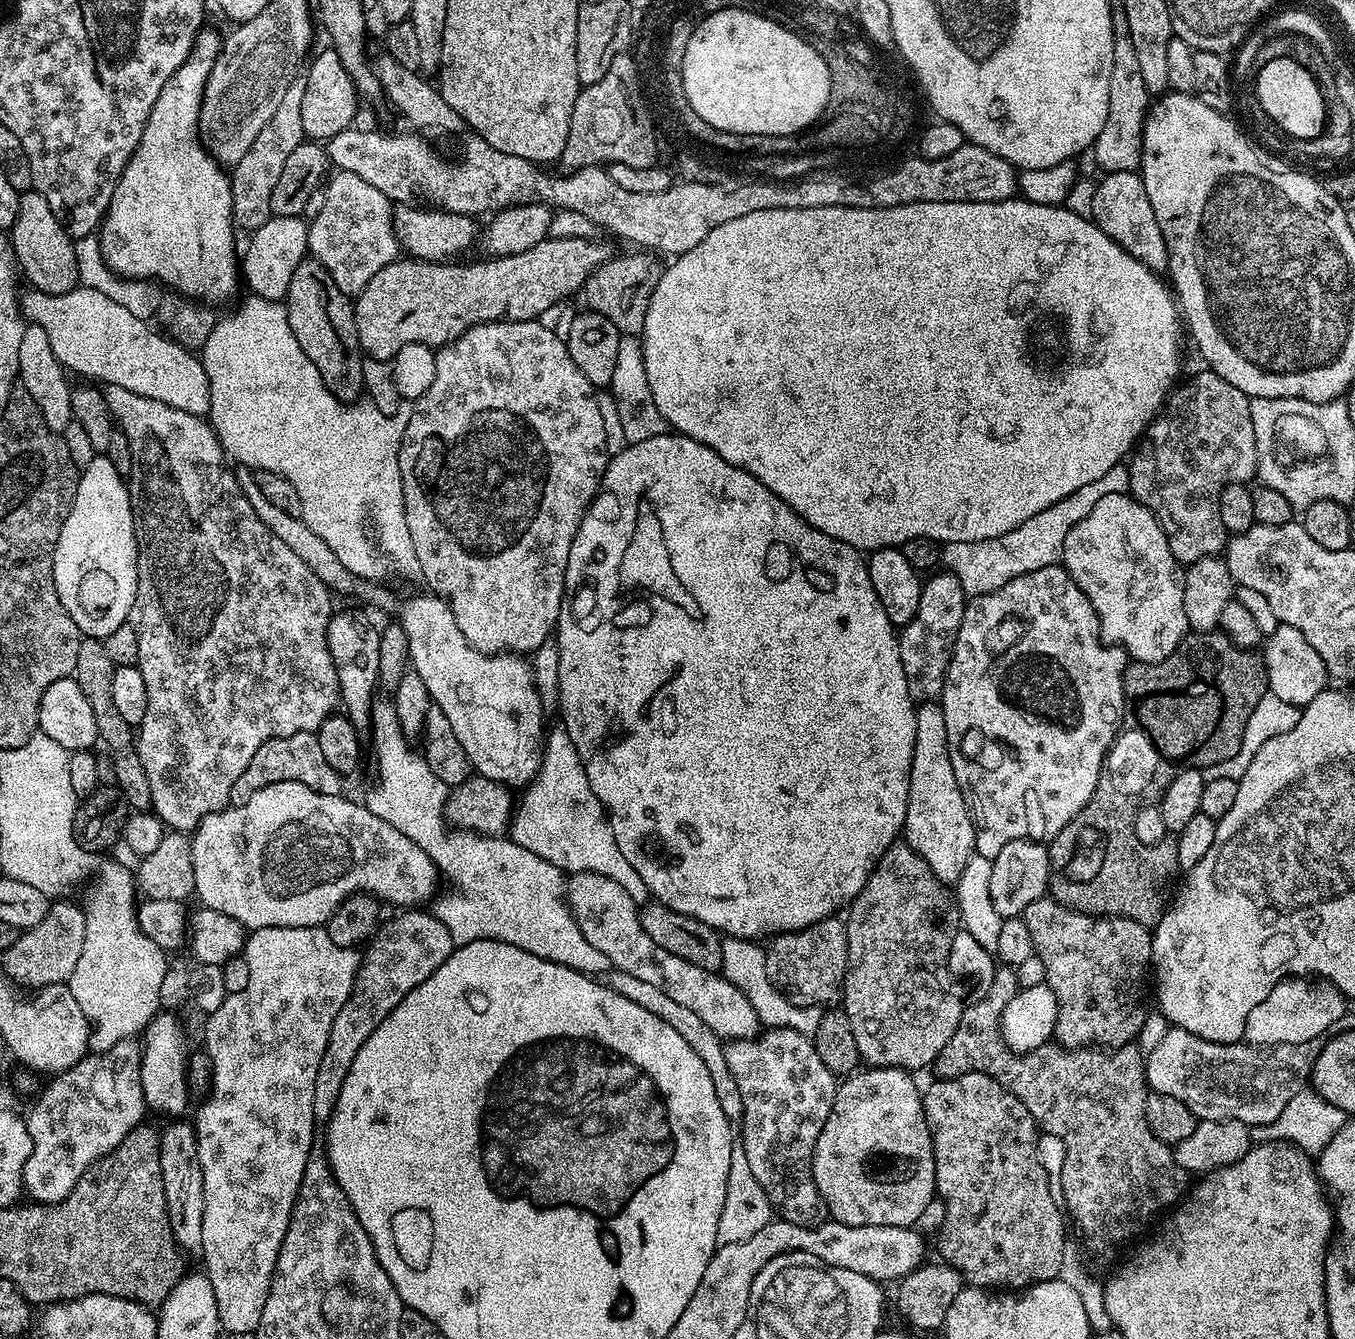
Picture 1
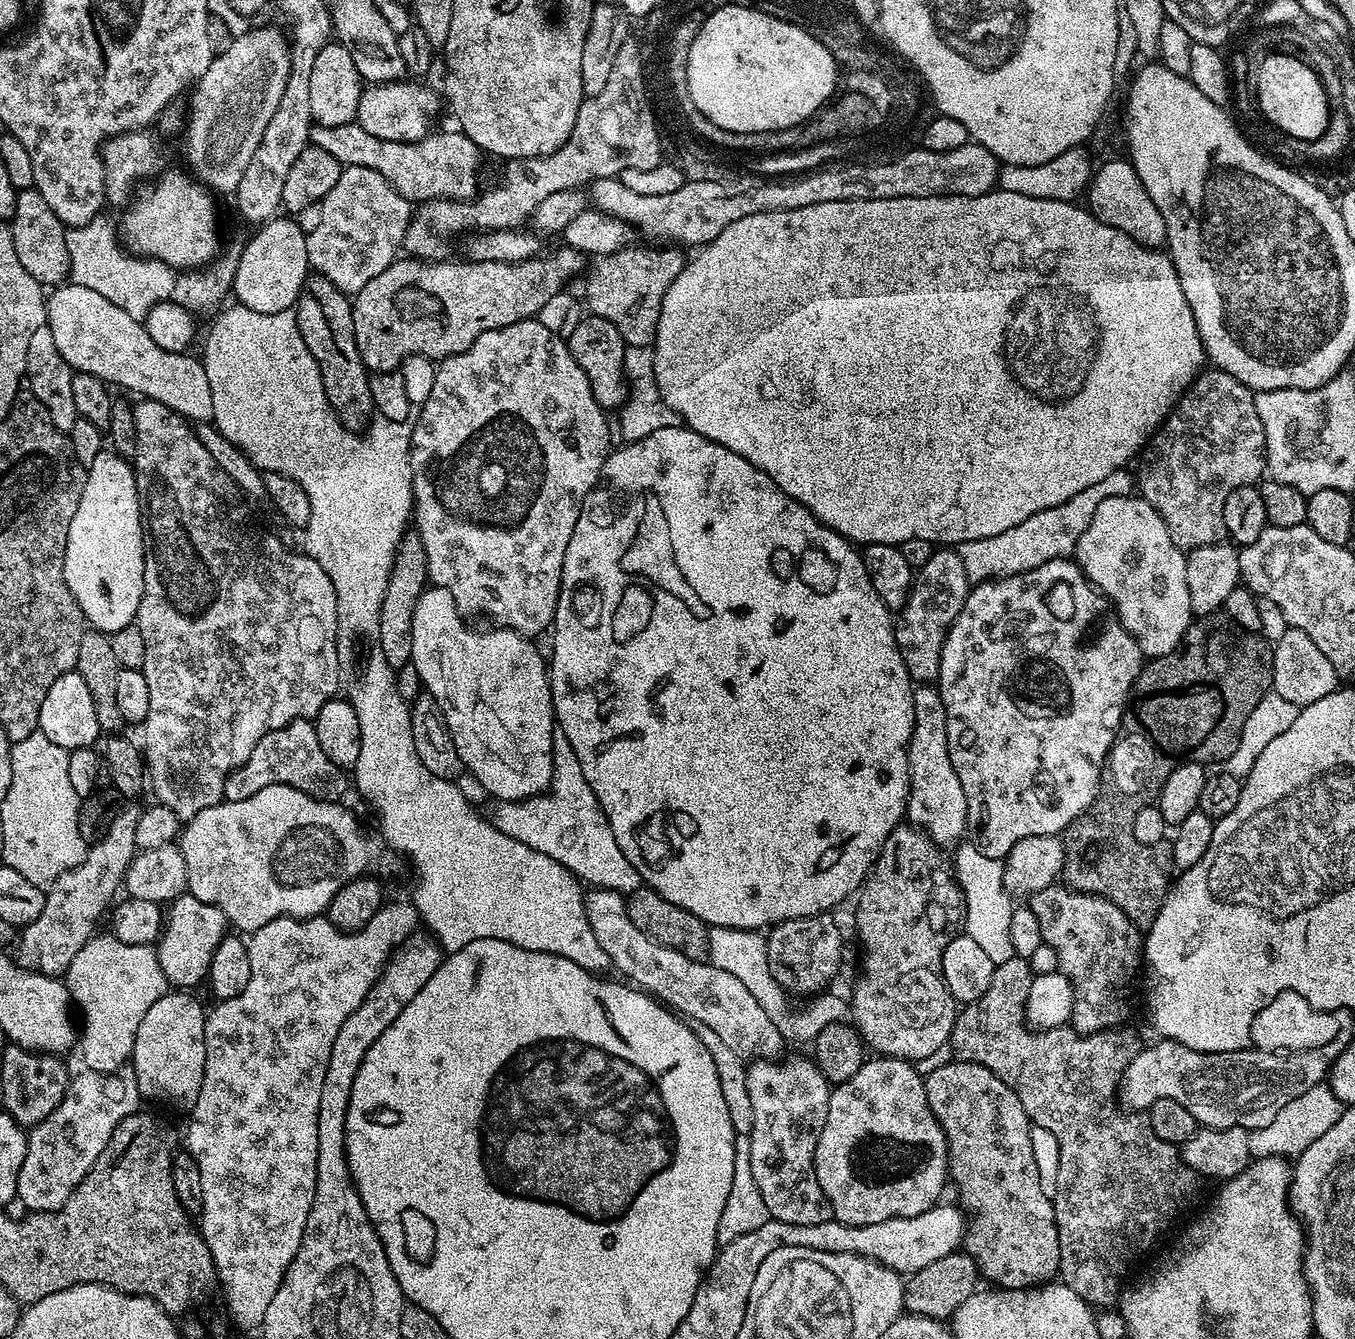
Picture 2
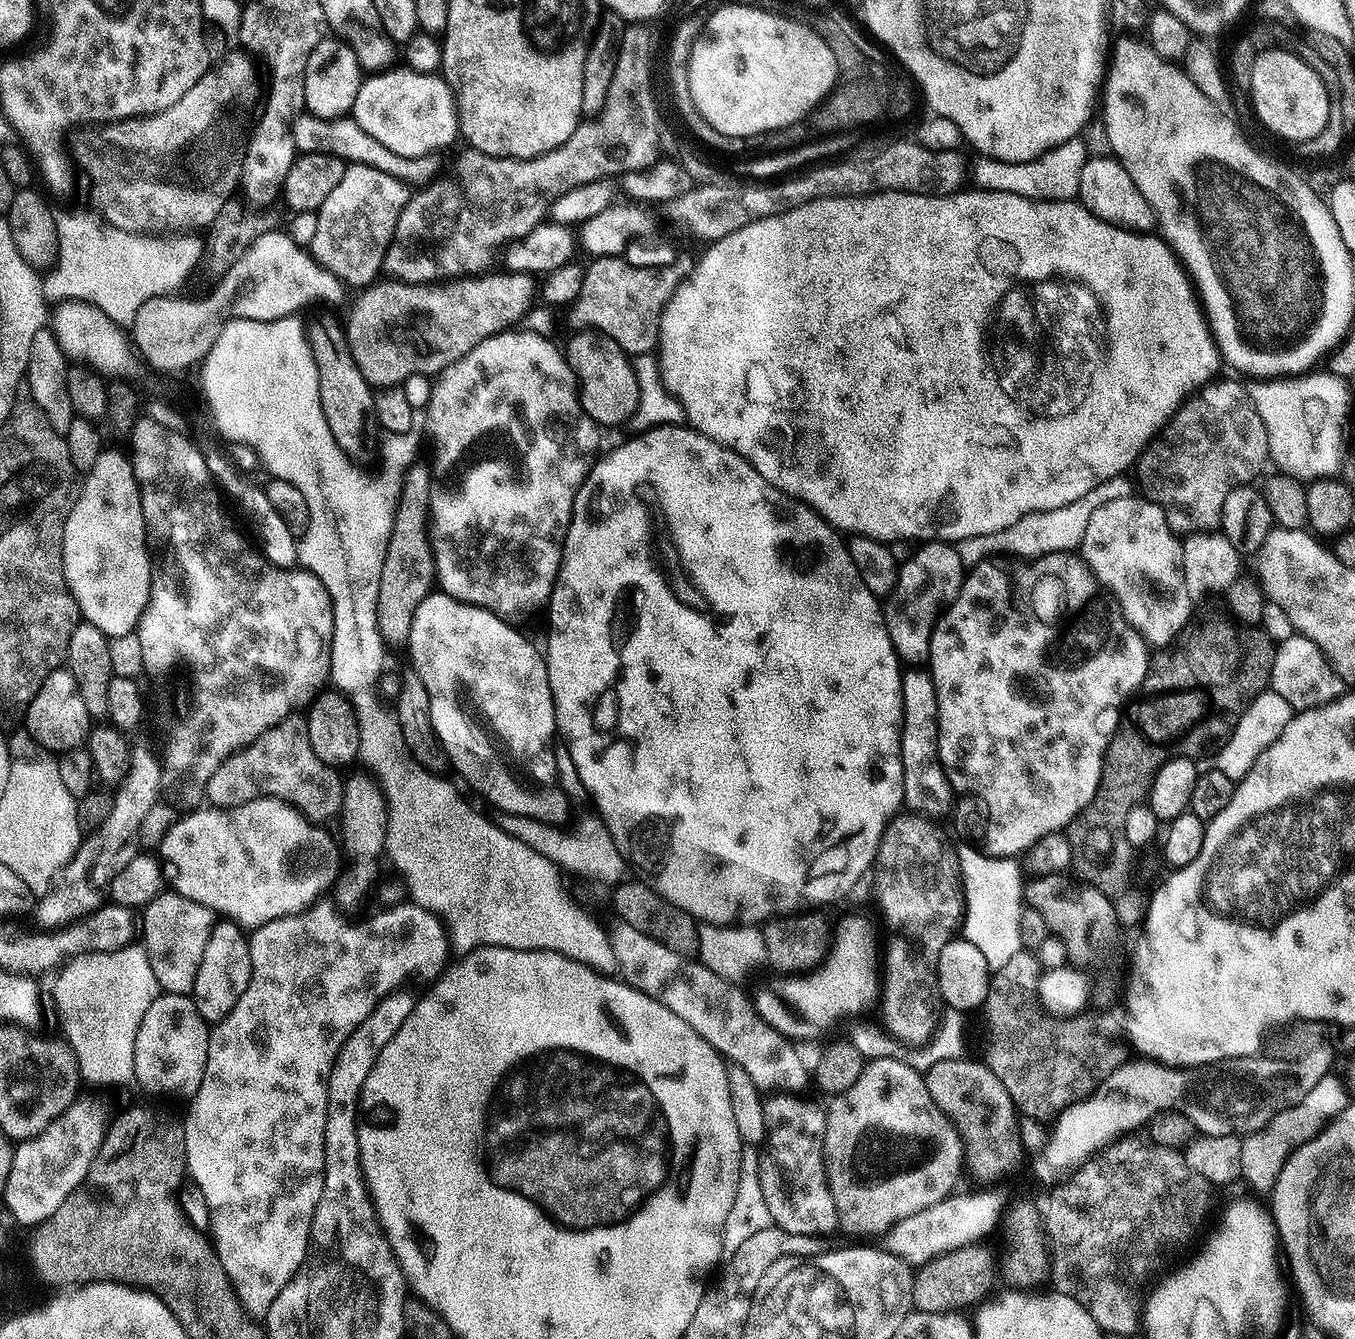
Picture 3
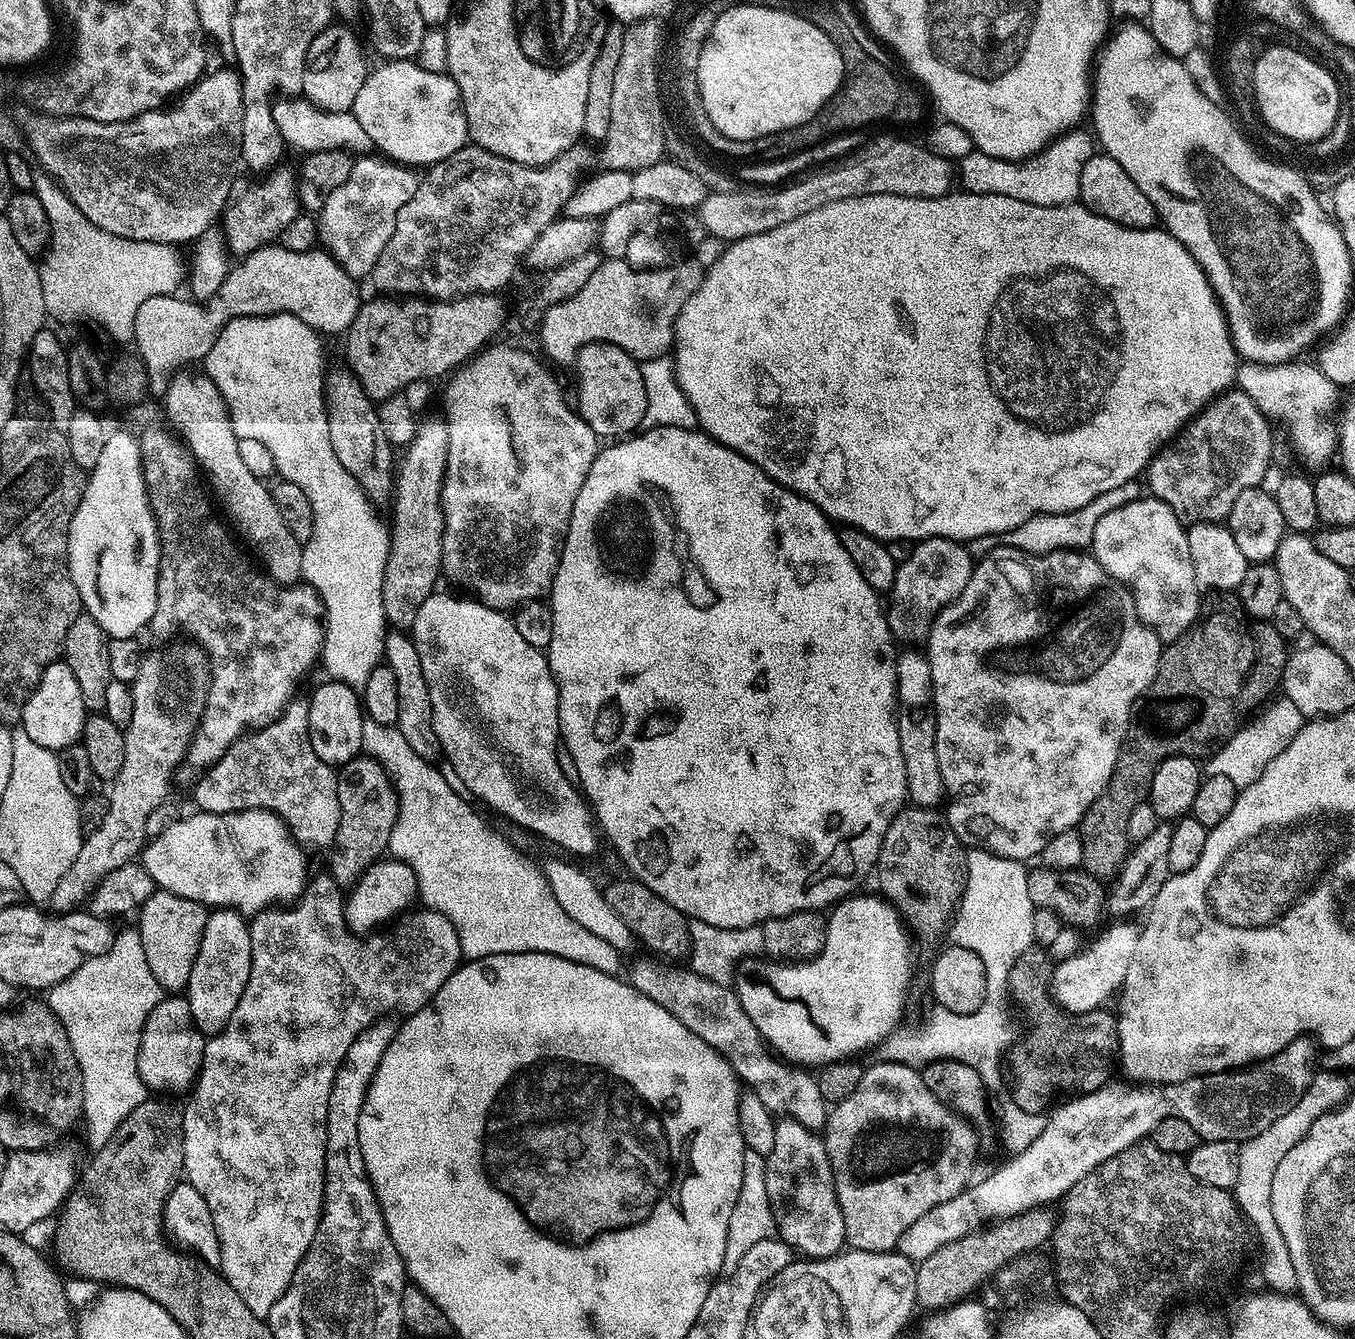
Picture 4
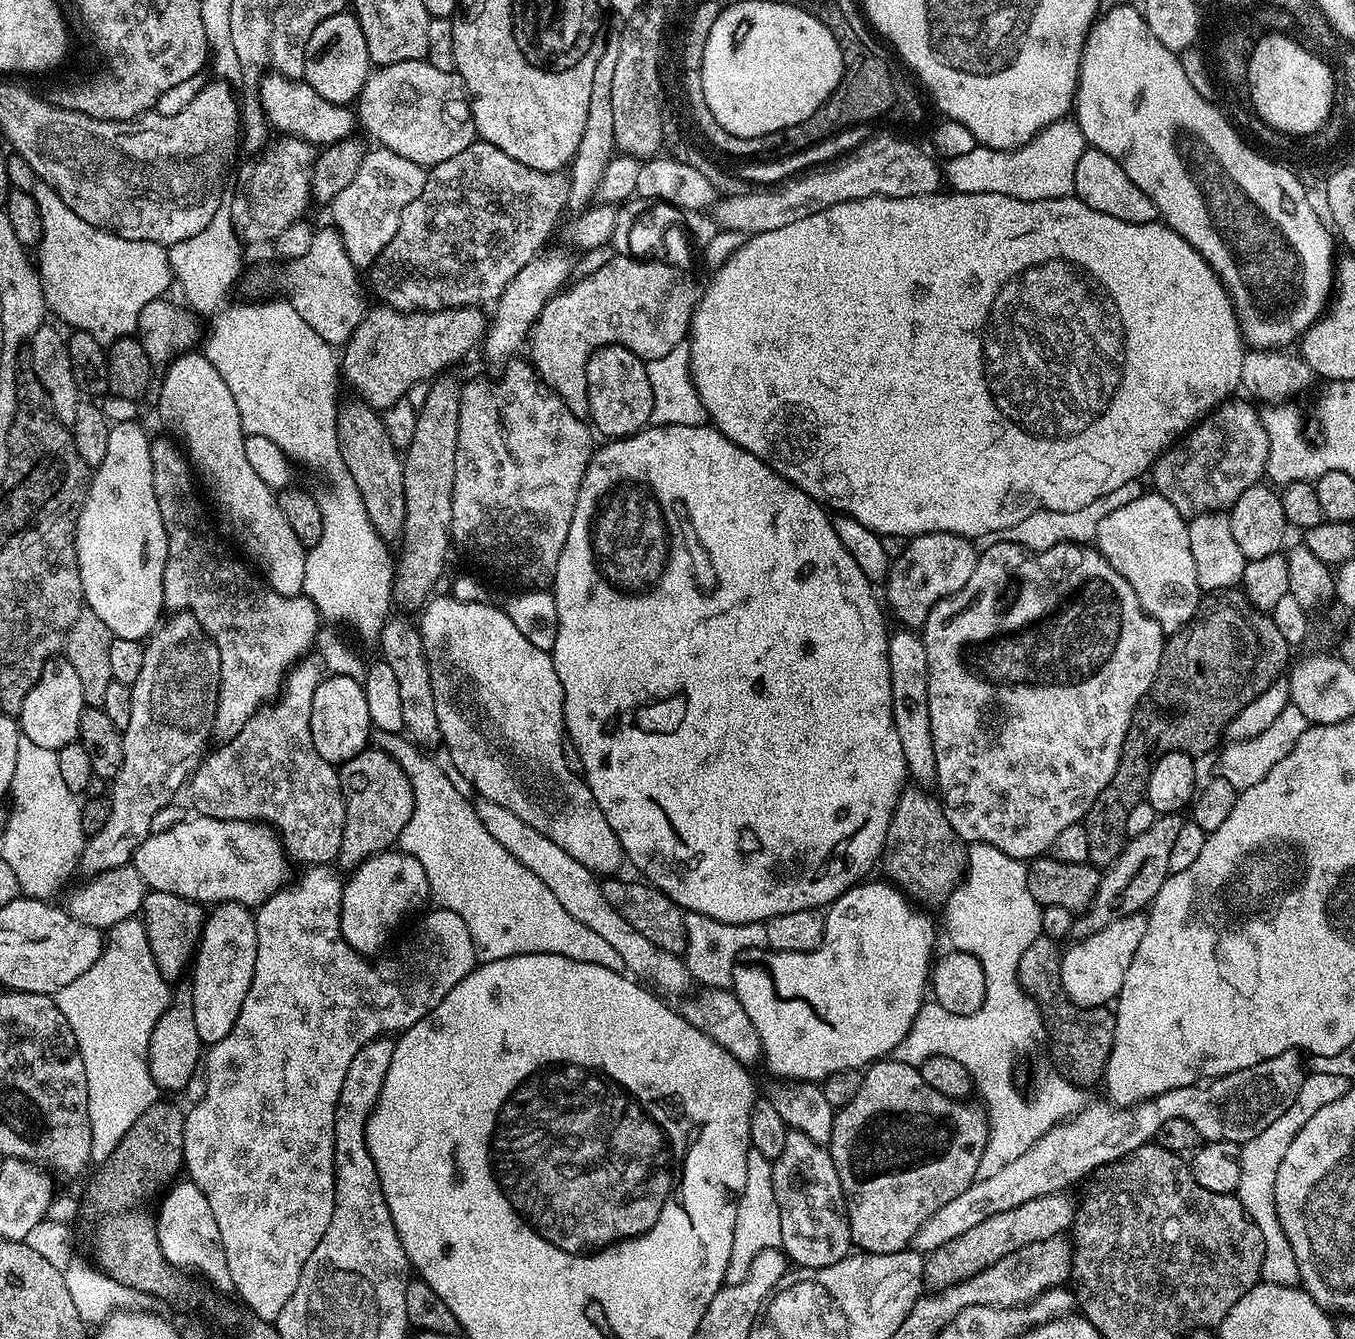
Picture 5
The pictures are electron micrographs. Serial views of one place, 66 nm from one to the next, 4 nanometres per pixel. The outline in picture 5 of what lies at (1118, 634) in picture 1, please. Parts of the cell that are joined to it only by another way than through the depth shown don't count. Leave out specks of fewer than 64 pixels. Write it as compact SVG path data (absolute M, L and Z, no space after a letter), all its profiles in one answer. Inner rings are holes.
M1155 490L1145 491L1138 498L1118 506L1106 514L1098 526L1095 547L1134 586L1142 610L1166 634L1179 632L1200 611L1202 593L1198 586L1198 570L1194 570L1194 554L1190 554L1188 520L1178 514Z

